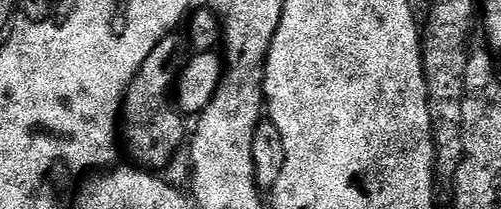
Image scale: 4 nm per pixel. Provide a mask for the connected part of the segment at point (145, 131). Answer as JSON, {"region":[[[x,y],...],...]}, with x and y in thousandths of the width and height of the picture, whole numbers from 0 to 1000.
{"region":[[[345,172],[331,177],[311,225],[303,263],[287,292],[287,321],[271,340],[263,397],[251,421],[240,526],[240,675],[259,727],[261,775],[293,818],[323,818],[347,751],[355,708],[365,708],[375,656],[375,617],[363,603],[365,545],[343,478],[343,431],[351,407],[351,316],[357,306],[355,215]]]}

